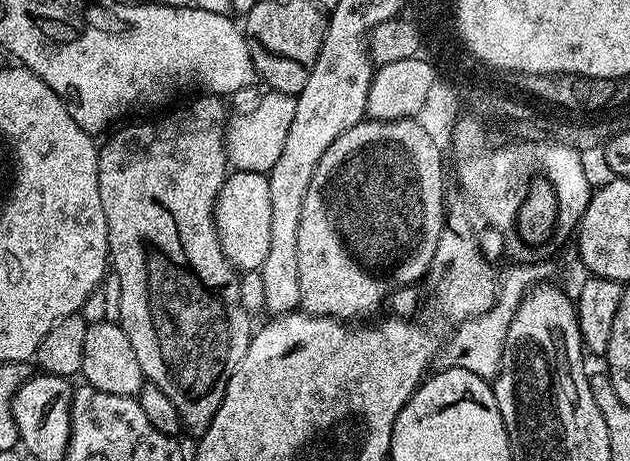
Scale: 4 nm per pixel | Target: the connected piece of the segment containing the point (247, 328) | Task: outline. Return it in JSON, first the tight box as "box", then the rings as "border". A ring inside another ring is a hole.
{"box":[98,94,254,438],"border":[[[200,94],[195,98],[197,100],[182,105],[177,112],[172,112],[169,116],[160,116],[157,120],[144,120],[141,124],[128,124],[125,128],[117,127],[111,133],[113,136],[105,144],[101,143],[98,148],[100,154],[98,194],[102,194],[102,210],[106,210],[110,268],[121,283],[119,326],[126,334],[126,338],[130,338],[130,346],[134,346],[134,355],[138,358],[138,366],[142,366],[145,381],[158,386],[158,390],[162,390],[162,394],[166,394],[166,398],[174,402],[174,410],[178,410],[183,431],[193,432],[193,437],[199,438],[210,426],[214,414],[218,414],[218,406],[222,406],[226,386],[252,341],[254,323],[252,324],[253,317],[242,306],[241,273],[226,258],[216,233],[216,199],[230,171],[228,152],[224,149],[224,134],[230,112],[224,109],[225,101],[219,96]]]}

